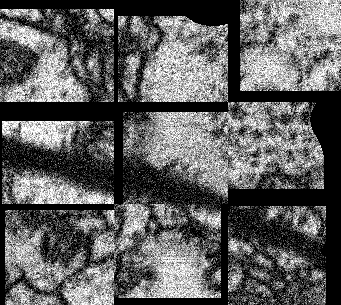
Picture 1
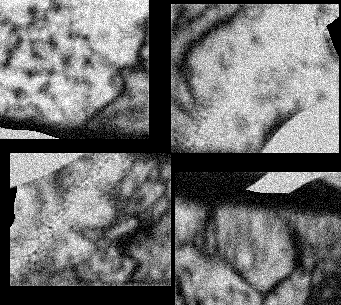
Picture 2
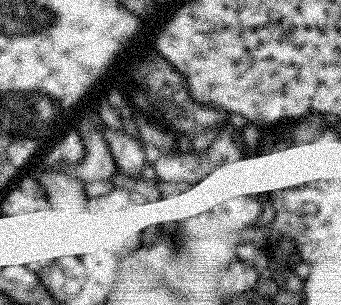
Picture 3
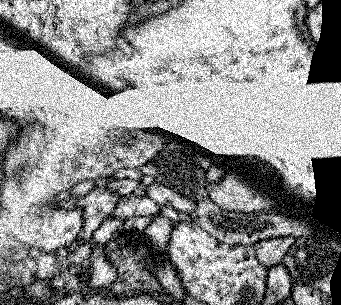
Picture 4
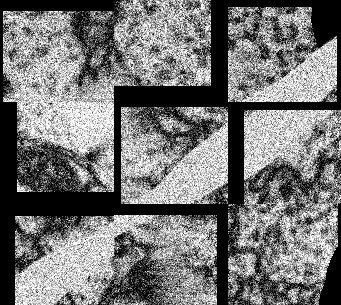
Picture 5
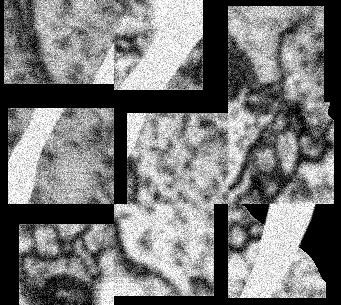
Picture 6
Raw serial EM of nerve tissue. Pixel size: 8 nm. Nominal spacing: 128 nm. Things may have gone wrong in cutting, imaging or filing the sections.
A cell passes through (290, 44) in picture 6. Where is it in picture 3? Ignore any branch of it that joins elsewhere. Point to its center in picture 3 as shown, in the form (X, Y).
(127, 155)

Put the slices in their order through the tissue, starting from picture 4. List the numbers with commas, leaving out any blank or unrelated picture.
4, 2, 3, 1, 5, 6

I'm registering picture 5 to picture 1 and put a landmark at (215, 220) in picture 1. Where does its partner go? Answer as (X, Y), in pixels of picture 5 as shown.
(199, 246)

